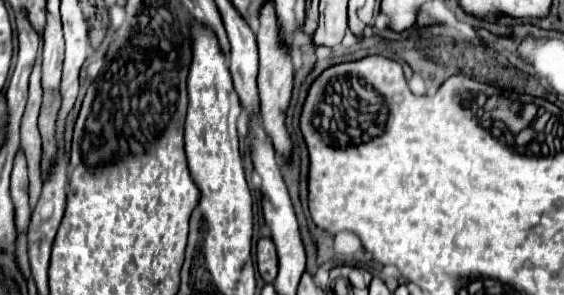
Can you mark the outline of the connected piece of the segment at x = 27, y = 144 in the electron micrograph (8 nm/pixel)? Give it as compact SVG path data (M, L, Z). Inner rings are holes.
M39 51L39 61L35 63L35 69L29 79L29 99L27 99L27 109L21 121L21 147L27 155L27 165L29 165L29 207L31 211L37 205L37 199L41 195L43 179L41 179L41 135L37 129L37 117L41 109L41 51Z

